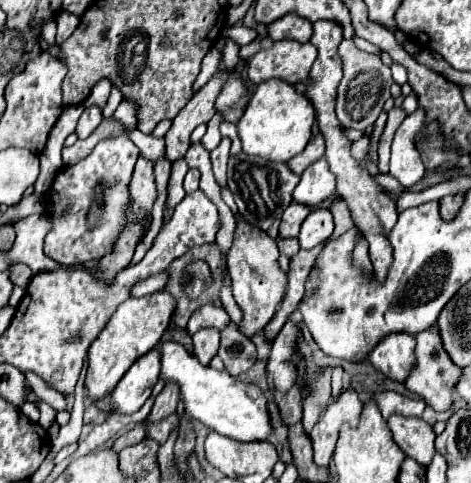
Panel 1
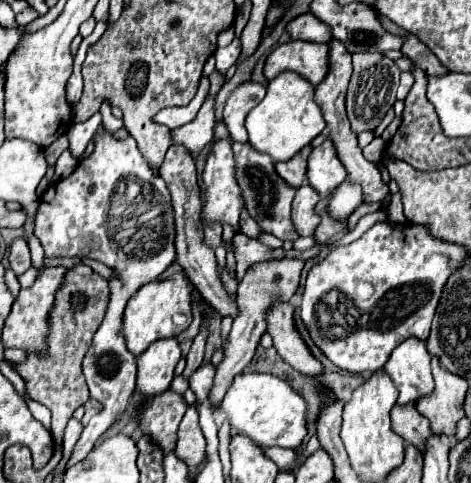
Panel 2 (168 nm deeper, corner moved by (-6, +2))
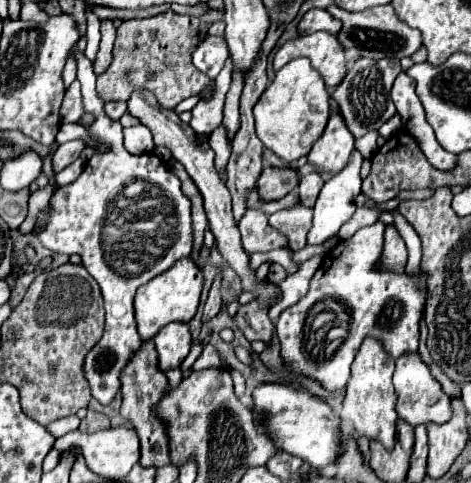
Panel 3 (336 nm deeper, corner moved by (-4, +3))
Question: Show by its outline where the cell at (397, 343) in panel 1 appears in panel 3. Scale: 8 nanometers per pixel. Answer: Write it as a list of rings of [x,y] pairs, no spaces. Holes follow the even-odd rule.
[[[406,353],[400,355],[396,359],[396,373],[394,373],[394,387],[396,387],[396,395],[398,395],[398,403],[396,403],[396,413],[402,421],[406,421],[408,425],[420,425],[420,423],[446,423],[446,419],[450,419],[452,415],[452,407],[450,407],[450,397],[442,391],[440,383],[432,377],[430,373],[430,365],[422,361],[420,353]]]

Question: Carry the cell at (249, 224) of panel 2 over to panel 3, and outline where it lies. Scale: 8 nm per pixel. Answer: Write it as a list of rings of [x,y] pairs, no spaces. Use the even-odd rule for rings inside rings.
[[[248,209],[242,215],[242,219],[238,221],[238,229],[242,235],[242,245],[250,253],[270,251],[270,249],[286,245],[286,239],[282,237],[282,233],[276,231],[268,223],[268,219],[266,219],[266,215],[262,215],[262,211]]]

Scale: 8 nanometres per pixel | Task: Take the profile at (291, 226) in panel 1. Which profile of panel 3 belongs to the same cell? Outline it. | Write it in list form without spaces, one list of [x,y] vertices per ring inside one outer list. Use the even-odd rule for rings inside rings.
[[[308,173],[300,177],[300,187],[298,187],[298,199],[306,207],[314,207],[314,199],[318,197],[318,191],[322,189],[324,179],[318,173]]]

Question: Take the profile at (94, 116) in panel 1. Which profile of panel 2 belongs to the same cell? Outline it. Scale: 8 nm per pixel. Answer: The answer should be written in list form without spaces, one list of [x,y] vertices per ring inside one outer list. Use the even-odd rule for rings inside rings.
[[[94,114],[94,116],[88,118],[86,122],[74,124],[74,126],[68,130],[68,140],[70,140],[68,150],[70,150],[70,154],[72,154],[76,160],[82,158],[82,154],[84,154],[88,142],[92,140],[92,134],[96,132],[96,128],[98,128],[100,122],[102,122],[100,114]]]

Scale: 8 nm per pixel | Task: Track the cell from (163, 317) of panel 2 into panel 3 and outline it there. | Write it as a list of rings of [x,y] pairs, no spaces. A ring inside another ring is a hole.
[[[188,257],[174,263],[170,271],[164,271],[158,279],[152,279],[152,283],[142,285],[134,297],[134,317],[136,317],[140,339],[150,341],[166,323],[172,323],[172,321],[190,323],[200,303],[200,291],[202,291],[202,271]]]

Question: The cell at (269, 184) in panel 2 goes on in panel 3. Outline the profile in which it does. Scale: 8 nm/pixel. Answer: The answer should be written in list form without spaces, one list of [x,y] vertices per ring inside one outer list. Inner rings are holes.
[[[296,203],[288,209],[272,213],[270,225],[288,239],[292,251],[298,251],[308,245],[308,231],[312,227],[312,209],[304,207],[302,203]]]

